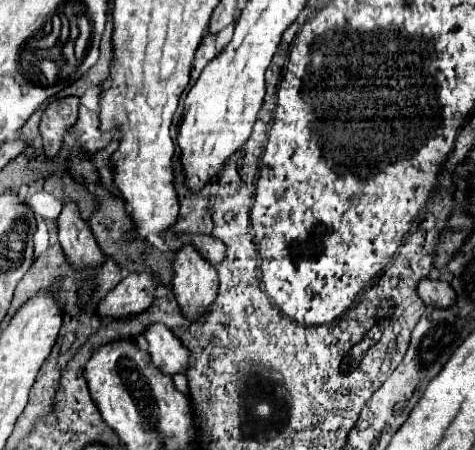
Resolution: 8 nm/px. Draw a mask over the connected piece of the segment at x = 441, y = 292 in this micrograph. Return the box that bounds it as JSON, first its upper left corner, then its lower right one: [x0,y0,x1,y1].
[418,278,456,308]

